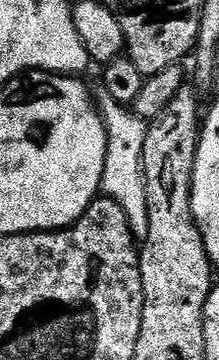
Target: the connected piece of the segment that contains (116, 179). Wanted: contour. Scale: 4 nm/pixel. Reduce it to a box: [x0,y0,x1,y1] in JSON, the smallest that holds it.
[96,91,148,241]

